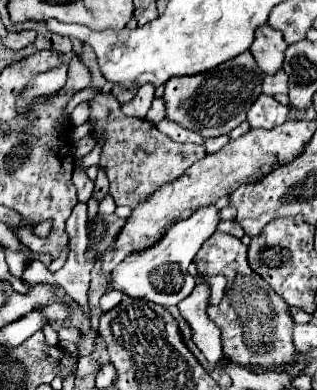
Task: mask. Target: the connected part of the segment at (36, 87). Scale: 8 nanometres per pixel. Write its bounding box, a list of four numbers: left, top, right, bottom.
[19,65,67,111]

